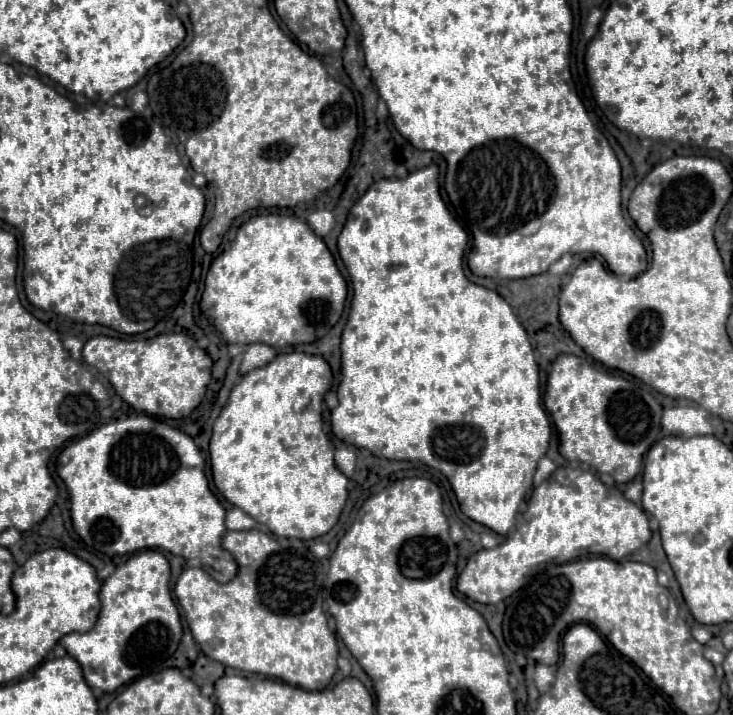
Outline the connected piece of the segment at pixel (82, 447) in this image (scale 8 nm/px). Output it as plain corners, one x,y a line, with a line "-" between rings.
151,415
111,421
71,441
59,453
55,469
71,497
73,527
87,547
105,555
163,549
199,559
219,583
237,575
235,559
221,547
225,509
209,489
201,451
179,429

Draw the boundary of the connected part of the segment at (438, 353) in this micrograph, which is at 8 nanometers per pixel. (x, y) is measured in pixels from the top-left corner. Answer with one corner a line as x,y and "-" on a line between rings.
429,165
429,167
409,173
405,179
375,181
365,191
365,195
351,207
347,221
343,225
343,231
337,237
339,255
353,283
353,301
351,301
347,325
341,335
341,383
337,387
339,405
331,409
331,429
337,439
355,447
369,449
377,457
397,459
397,461
403,461
403,459
421,461
427,467
441,471
451,483
461,511
469,519
493,529
499,535
507,535
515,523
515,515
519,511
521,501
531,489
537,461
549,449
551,423
541,405
539,367
533,357
533,347
529,343
525,329
521,327
513,309
503,297
499,297
491,289
471,283
463,273
463,253
467,247
467,233
447,211
439,193
437,177
439,177
437,165

